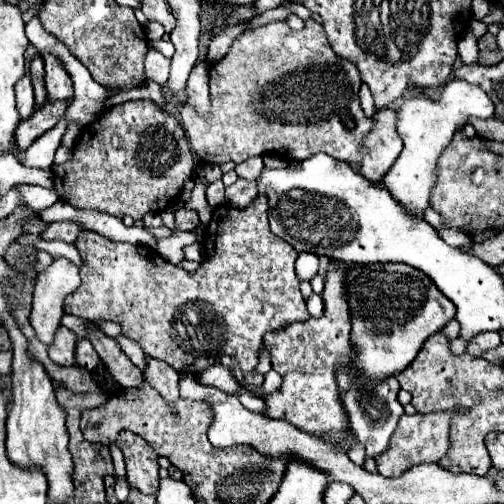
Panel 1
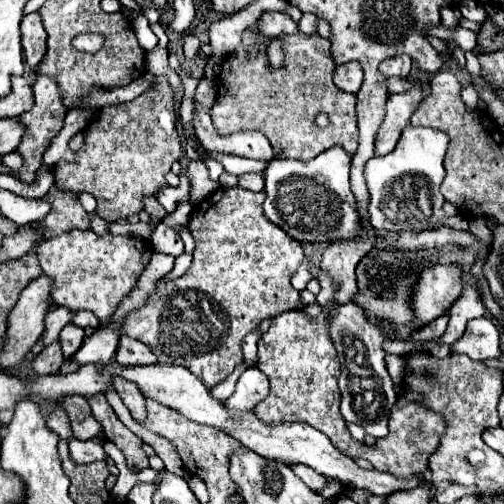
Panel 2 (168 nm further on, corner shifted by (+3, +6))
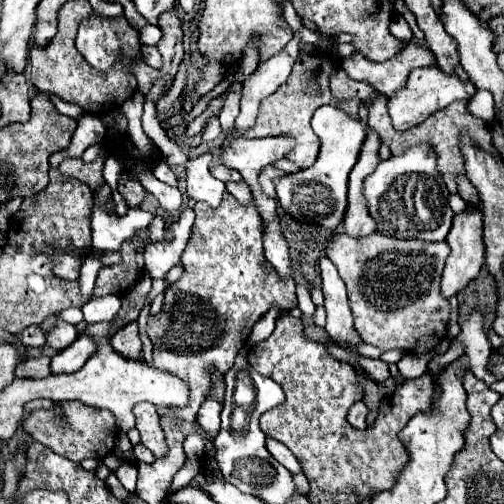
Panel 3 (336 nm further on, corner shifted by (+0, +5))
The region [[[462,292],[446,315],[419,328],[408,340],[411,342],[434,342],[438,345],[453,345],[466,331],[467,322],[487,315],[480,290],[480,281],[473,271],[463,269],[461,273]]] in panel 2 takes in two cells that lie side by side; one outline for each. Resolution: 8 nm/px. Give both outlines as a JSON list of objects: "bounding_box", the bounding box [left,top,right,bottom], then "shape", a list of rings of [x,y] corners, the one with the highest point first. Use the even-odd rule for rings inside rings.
[{"bounding_box":[434,269,487,345],"shape":[[[463,269],[461,273],[462,292],[452,304],[447,315],[449,324],[442,337],[434,340],[438,345],[453,345],[460,340],[466,331],[467,322],[475,318],[482,318],[487,315],[487,306],[485,306],[480,290],[480,281],[473,271]]]},{"bounding_box":[408,315,449,343],"shape":[[[442,315],[438,319],[426,324],[421,329],[419,328],[408,340],[411,342],[423,341],[425,343],[434,342],[435,339],[442,337],[446,332],[447,325],[449,324],[449,316]]]}]

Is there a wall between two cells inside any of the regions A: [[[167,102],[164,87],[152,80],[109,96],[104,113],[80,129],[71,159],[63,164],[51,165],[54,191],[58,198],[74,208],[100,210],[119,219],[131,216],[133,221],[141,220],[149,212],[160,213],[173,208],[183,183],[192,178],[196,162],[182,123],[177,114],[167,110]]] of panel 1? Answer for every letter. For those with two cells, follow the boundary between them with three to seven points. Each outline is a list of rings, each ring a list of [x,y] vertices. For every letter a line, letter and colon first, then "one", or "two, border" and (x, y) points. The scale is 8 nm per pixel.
A: two, border (165, 108), (151, 99), (140, 98), (123, 101), (106, 109)

